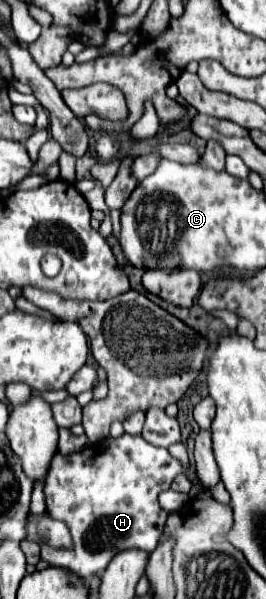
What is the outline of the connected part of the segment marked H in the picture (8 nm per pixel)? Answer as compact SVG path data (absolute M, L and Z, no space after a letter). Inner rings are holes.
M124 434L120 438L104 438L102 442L96 442L94 446L88 446L82 452L74 452L68 456L62 456L60 452L52 458L50 470L48 470L48 480L44 484L44 494L46 494L46 510L52 518L64 520L72 532L74 540L74 550L54 550L48 546L42 546L42 560L54 564L54 566L64 566L76 572L78 576L84 576L84 580L94 578L96 574L102 574L112 556L116 552L126 550L126 548L140 548L146 552L152 552L160 540L160 532L166 522L166 512L158 504L158 494L162 490L168 490L170 484L178 474L184 474L190 478L194 486L202 488L202 482L196 476L194 466L188 470L182 466L180 460L172 458L166 448L158 448L148 444L142 436L130 436Z

